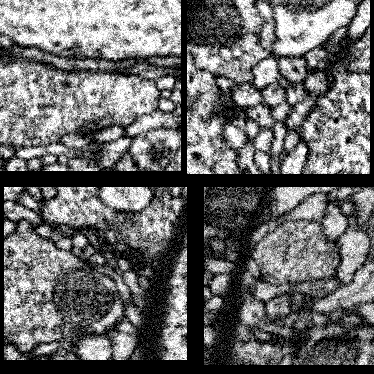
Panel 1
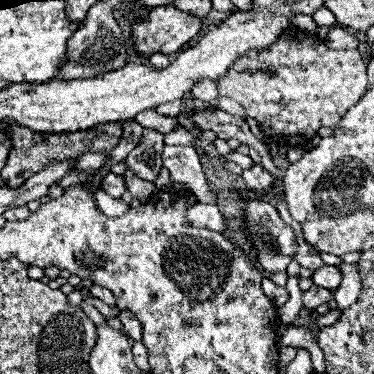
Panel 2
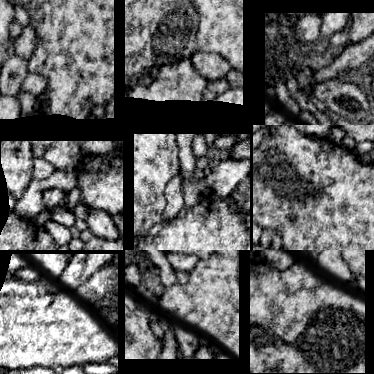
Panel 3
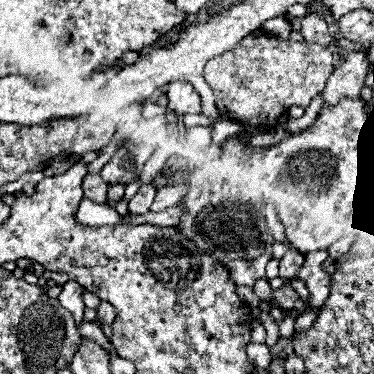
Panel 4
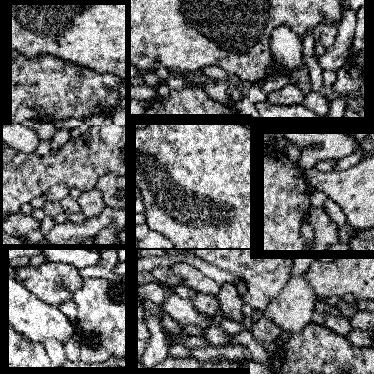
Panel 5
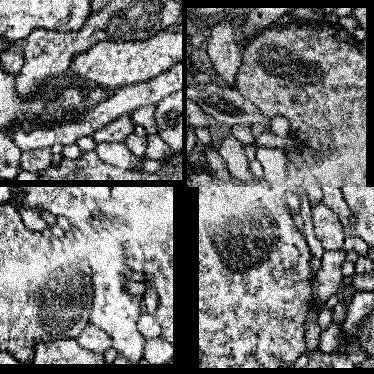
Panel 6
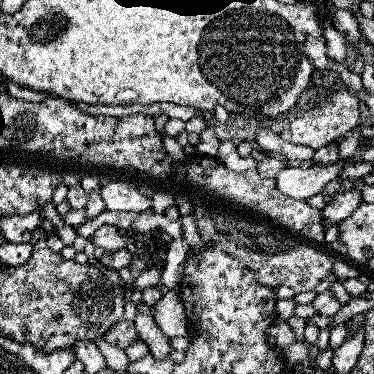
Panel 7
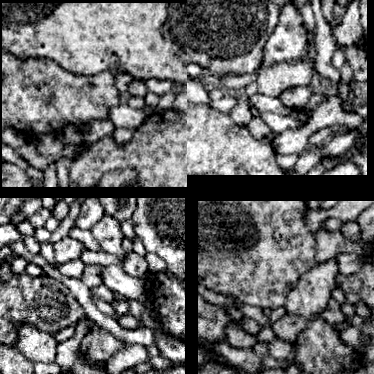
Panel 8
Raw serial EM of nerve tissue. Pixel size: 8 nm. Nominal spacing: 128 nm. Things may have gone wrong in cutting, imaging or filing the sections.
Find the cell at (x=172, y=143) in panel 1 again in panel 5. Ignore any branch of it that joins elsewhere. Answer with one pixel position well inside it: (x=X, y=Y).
(x=118, y=192)

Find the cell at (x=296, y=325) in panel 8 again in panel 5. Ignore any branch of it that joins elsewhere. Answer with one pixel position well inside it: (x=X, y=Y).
(x=264, y=331)

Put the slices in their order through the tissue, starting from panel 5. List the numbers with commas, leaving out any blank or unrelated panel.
5, 8, 7, 1, 4, 2, 6, 3

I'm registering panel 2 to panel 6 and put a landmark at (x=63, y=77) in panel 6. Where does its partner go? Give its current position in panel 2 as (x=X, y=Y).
(x=34, y=124)

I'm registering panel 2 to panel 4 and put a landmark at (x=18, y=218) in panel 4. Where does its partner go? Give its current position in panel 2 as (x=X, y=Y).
(x=37, y=223)

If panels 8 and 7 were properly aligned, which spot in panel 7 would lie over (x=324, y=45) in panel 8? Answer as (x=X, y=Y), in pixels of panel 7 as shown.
(x=364, y=92)

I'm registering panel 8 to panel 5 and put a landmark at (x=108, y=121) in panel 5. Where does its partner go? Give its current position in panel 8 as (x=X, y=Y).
(x=98, y=119)

